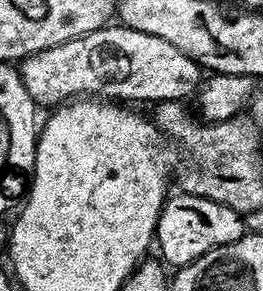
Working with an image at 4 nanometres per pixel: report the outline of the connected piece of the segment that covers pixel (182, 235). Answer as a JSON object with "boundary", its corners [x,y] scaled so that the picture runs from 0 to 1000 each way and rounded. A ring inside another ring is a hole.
{"boundary":[[[650,667],[620,691],[605,729],[605,759],[589,780],[597,852],[620,863],[616,890],[639,911],[692,914],[764,887],[795,859],[825,845],[856,845],[856,832],[886,832],[932,808],[928,746],[871,708],[833,704],[795,680],[700,667]]]}

